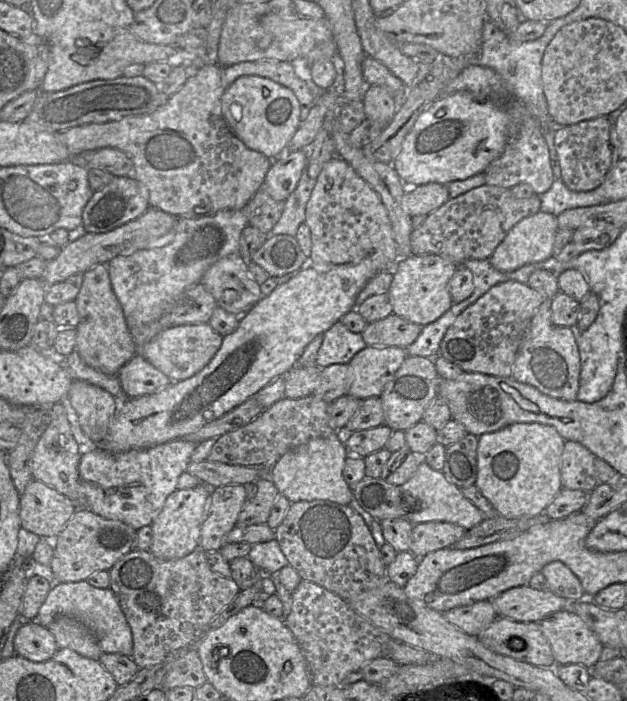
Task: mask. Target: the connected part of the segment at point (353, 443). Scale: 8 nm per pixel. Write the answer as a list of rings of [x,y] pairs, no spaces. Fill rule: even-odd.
[[[387,425],[354,431],[344,435],[348,456],[366,456],[386,447],[393,429]]]

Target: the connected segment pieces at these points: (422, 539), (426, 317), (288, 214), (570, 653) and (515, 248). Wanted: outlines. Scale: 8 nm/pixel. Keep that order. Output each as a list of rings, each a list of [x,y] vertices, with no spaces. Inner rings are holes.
[[[449,522],[418,523],[412,530],[412,544],[409,551],[420,558],[430,552],[452,547],[466,531],[463,527]]]
[[[438,255],[401,257],[393,268],[393,281],[389,293],[393,313],[410,322],[426,326],[447,312],[453,305],[448,284],[458,266]]]
[[[306,166],[297,187],[284,202],[282,215],[273,226],[270,234],[296,235],[299,226],[305,222],[306,205],[315,185],[316,180],[308,176]]]
[[[561,610],[540,621],[556,665],[577,664],[588,669],[599,661],[603,644],[577,614]]]
[[[538,211],[515,224],[488,260],[501,272],[511,272],[527,264],[544,261],[554,254],[553,245],[557,231],[557,216]]]

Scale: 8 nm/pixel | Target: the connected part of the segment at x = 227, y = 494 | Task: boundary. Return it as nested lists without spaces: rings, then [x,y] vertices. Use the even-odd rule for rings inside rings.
[[[230,484],[210,489],[206,518],[202,524],[199,548],[219,551],[226,535],[236,526],[246,497],[245,486]]]

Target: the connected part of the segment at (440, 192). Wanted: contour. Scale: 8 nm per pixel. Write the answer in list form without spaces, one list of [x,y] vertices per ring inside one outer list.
[[[432,182],[406,192],[402,197],[402,207],[411,217],[428,215],[449,199],[447,185]]]

